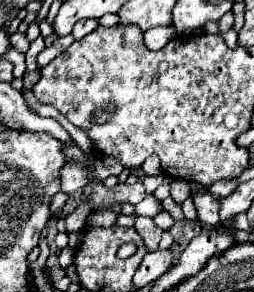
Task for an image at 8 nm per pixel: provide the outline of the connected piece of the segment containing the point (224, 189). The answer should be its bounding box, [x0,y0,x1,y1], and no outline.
[210,180,238,198]

